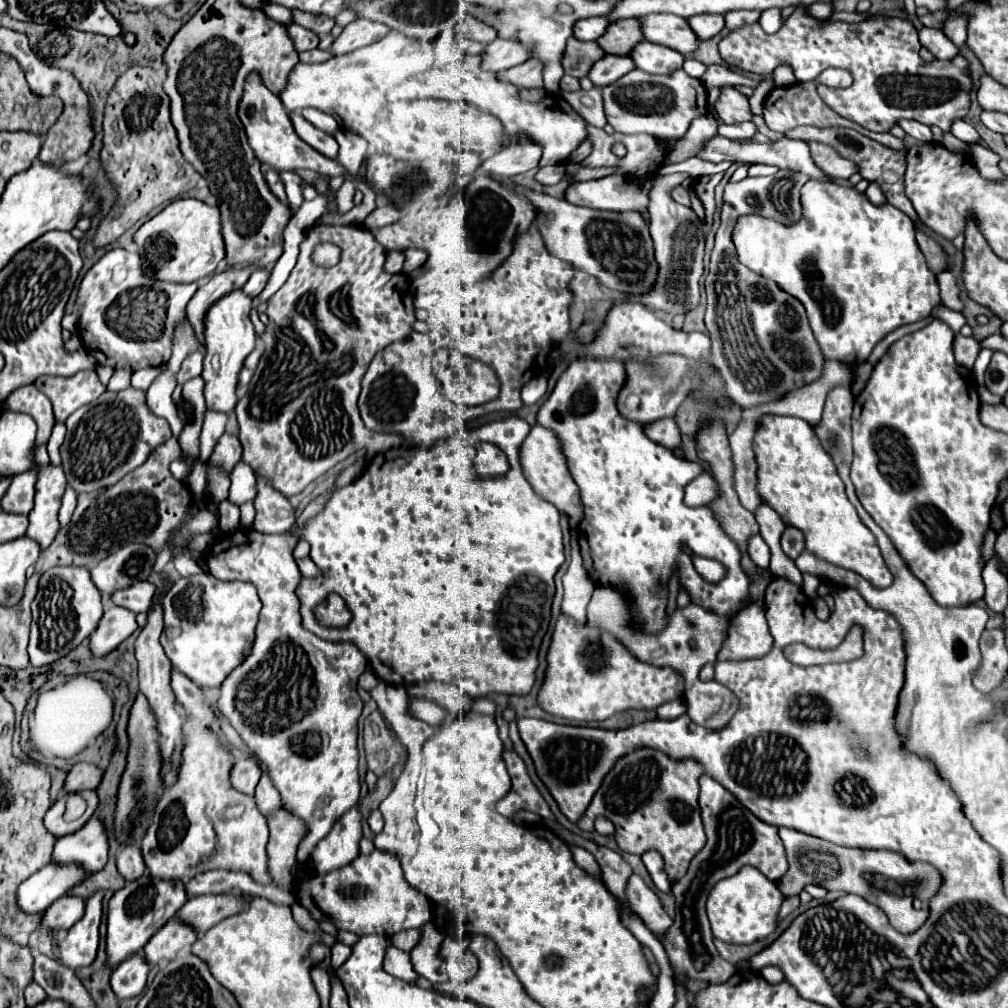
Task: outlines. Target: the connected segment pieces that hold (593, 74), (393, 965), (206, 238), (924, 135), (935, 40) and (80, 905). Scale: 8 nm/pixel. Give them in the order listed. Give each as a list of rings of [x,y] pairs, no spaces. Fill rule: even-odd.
[[[605,55],[591,67],[587,77],[593,81],[593,85],[605,87],[605,85],[615,83],[619,77],[623,77],[631,69],[635,69],[635,63],[631,63],[631,57]]]
[[[389,945],[385,949],[385,963],[383,963],[385,971],[407,981],[407,983],[413,983],[417,979],[417,973],[413,971],[413,965],[411,965],[411,959],[409,959],[409,953],[405,951],[399,951],[397,947]]]
[[[183,197],[175,201],[175,237],[171,235],[171,241],[175,241],[175,255],[171,261],[163,263],[157,271],[159,281],[169,281],[169,283],[193,283],[199,281],[205,275],[211,275],[219,261],[225,257],[225,247],[223,247],[223,237],[221,237],[221,223],[219,223],[219,209],[211,207],[199,199]]]
[[[903,119],[899,121],[899,125],[905,129],[907,135],[915,137],[917,141],[933,141],[933,133],[931,133],[931,127],[919,123],[919,121],[909,121],[909,119]]]
[[[923,27],[919,31],[919,41],[937,59],[953,59],[959,53],[959,49],[953,45],[953,41],[941,29],[927,29],[927,27]]]
[[[63,895],[47,911],[41,913],[41,925],[47,929],[69,929],[73,927],[85,911],[85,901],[75,895]]]

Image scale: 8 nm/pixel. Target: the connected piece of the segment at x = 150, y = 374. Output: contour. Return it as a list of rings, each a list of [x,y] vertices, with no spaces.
[[[167,363],[159,367],[149,367],[133,373],[131,386],[146,391],[155,378],[167,369]]]

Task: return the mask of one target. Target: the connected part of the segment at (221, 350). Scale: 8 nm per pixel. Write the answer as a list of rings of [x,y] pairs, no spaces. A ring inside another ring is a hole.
[[[237,289],[237,291],[223,295],[221,299],[217,299],[205,313],[205,319],[203,319],[205,361],[203,361],[201,377],[205,381],[207,409],[227,413],[237,403],[237,397],[235,397],[237,375],[243,369],[243,361],[253,351],[255,339],[257,339],[251,319],[249,319],[249,303],[251,303],[251,297],[243,289]]]

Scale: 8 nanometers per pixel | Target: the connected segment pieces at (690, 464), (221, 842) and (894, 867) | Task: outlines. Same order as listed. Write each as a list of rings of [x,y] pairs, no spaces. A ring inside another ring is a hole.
[[[575,359],[569,363],[565,373],[559,377],[553,393],[541,405],[537,413],[537,423],[545,429],[551,429],[559,441],[563,455],[567,457],[567,467],[581,491],[583,501],[583,521],[579,523],[579,545],[583,555],[583,567],[595,587],[601,587],[607,581],[607,587],[619,591],[629,599],[629,611],[633,627],[657,635],[667,627],[667,601],[669,601],[669,579],[677,571],[679,585],[691,597],[691,603],[719,615],[733,619],[749,603],[751,581],[741,567],[741,549],[739,545],[723,531],[721,521],[709,505],[687,507],[683,501],[685,485],[701,475],[705,469],[701,463],[681,459],[671,449],[649,441],[643,433],[643,425],[623,419],[617,413],[617,393],[625,383],[625,367],[621,361],[609,359]],[[691,555],[705,555],[715,559],[725,567],[725,579],[719,583],[705,581],[693,567]]]
[[[171,671],[171,687],[185,709],[185,751],[179,779],[159,799],[153,823],[141,843],[149,877],[187,881],[197,873],[225,869],[243,871],[261,885],[273,883],[267,865],[267,819],[257,811],[253,797],[231,787],[231,755],[221,747],[217,725],[213,725],[215,731],[209,731],[211,723],[215,723],[215,711],[207,705],[201,689],[179,671]]]
[[[779,829],[779,837],[783,837],[783,845],[789,859],[787,875],[777,883],[785,897],[799,895],[807,883],[815,883],[825,887],[827,891],[843,891],[865,897],[869,903],[881,907],[891,925],[897,931],[913,931],[913,899],[921,899],[927,903],[931,895],[936,895],[941,887],[941,874],[931,864],[925,862],[909,862],[903,855],[887,849],[867,851],[867,849],[845,849],[833,845],[829,841],[821,841],[817,837],[809,837],[795,829]],[[797,853],[805,855],[807,861],[797,863]],[[817,853],[817,859],[811,855]]]

